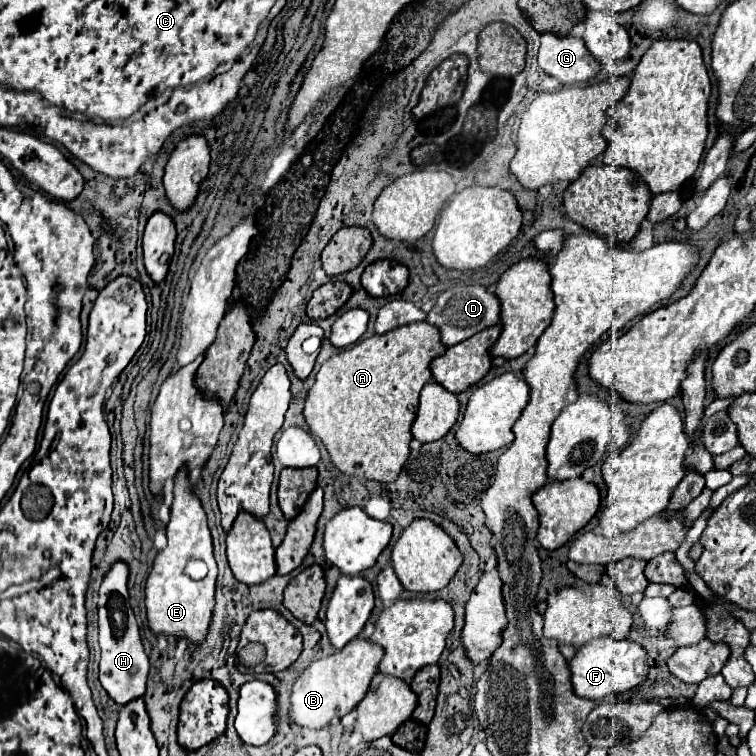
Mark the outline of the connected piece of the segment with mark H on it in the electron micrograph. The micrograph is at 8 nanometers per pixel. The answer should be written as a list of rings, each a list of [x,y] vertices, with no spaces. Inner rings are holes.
[[[116,562],[110,572],[106,574],[102,586],[100,586],[100,598],[98,598],[98,624],[100,624],[100,672],[98,680],[102,688],[108,692],[108,696],[118,704],[126,706],[128,702],[142,698],[146,690],[146,676],[148,676],[148,656],[144,652],[144,646],[140,642],[140,630],[138,622],[134,618],[134,612],[128,604],[128,566],[124,562]]]

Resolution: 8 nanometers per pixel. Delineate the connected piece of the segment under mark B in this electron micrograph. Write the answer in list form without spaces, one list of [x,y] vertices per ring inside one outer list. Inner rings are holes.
[[[354,638],[350,644],[346,644],[342,650],[336,650],[332,656],[310,662],[292,686],[288,712],[290,720],[300,728],[320,730],[330,720],[348,714],[368,692],[370,680],[378,668],[378,660],[382,660],[382,648],[374,648],[370,640]]]

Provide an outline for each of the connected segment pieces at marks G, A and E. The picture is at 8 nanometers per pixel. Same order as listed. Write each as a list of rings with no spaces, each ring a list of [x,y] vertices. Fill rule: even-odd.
[[[540,34],[538,64],[564,86],[590,82],[600,72],[600,64],[588,52],[584,40],[574,36]]]
[[[414,322],[394,328],[382,336],[374,334],[372,338],[360,340],[352,348],[334,354],[322,364],[314,386],[308,390],[302,414],[310,432],[322,440],[330,460],[340,472],[378,482],[398,478],[402,462],[406,462],[406,454],[410,454],[410,424],[414,420],[414,412],[418,410],[420,390],[432,378],[430,362],[442,356],[444,350],[446,346],[442,346],[440,332],[436,328],[432,328],[428,322]]]
[[[186,472],[176,476],[174,482],[174,502],[170,506],[170,522],[166,526],[168,544],[156,556],[154,568],[146,580],[146,612],[148,626],[154,634],[172,636],[176,640],[184,638],[192,646],[200,646],[206,640],[212,610],[214,610],[214,582],[216,582],[216,560],[212,554],[212,536],[206,524],[206,514],[200,500],[192,494]],[[188,558],[200,558],[208,564],[208,576],[202,580],[192,580],[186,574]]]

